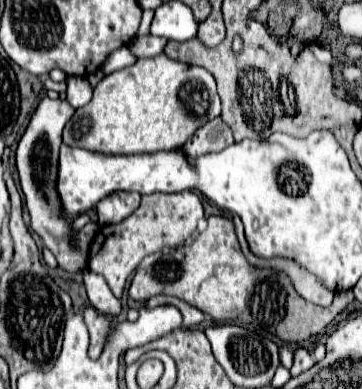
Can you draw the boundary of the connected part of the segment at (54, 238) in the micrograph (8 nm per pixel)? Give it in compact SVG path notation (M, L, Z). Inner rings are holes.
M42 97L42 101L38 103L36 111L32 113L30 123L16 147L16 167L18 167L18 175L20 175L20 187L24 191L24 199L26 199L30 217L32 217L30 227L34 233L40 235L44 245L54 253L54 257L58 259L58 265L68 273L76 273L86 267L88 247L94 241L94 235L98 231L98 225L90 221L86 227L82 227L80 231L74 233L72 225L62 215L60 199L56 193L56 169L58 169L56 165L58 165L58 149L62 145L62 129L70 121L72 115L74 115L74 107L68 101ZM72 237L76 237L78 249L70 247Z

